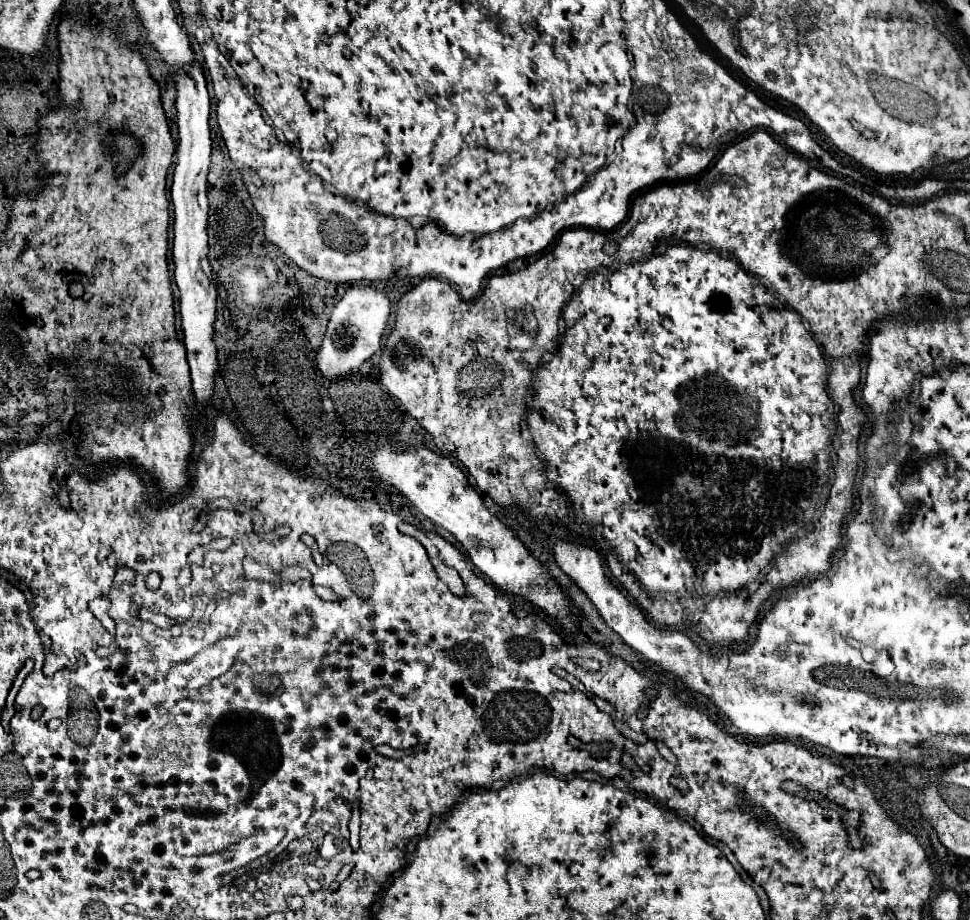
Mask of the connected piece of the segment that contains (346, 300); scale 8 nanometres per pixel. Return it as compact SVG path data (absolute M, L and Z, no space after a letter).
M350 287L344 293L332 311L324 341L316 355L316 369L324 379L338 379L356 371L380 349L380 337L390 315L390 307L388 297L372 287Z

